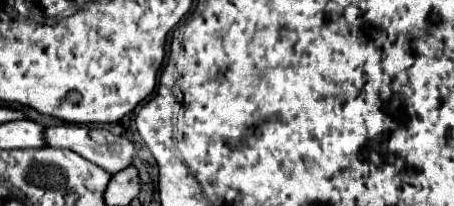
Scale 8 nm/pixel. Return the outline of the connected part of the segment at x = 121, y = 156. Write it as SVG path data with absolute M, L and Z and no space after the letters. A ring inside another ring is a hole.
M61 124L61 126L49 126L45 128L45 142L55 148L69 148L83 156L85 160L101 166L109 174L115 174L127 166L131 166L135 148L133 144L123 138L115 136L109 130L91 130L87 126L75 126L75 124ZM93 134L103 134L99 140L93 138Z

